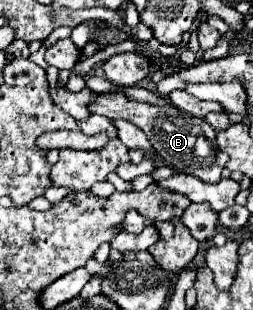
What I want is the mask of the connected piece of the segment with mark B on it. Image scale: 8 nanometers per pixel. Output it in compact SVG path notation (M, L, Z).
M101 93L91 103L91 113L109 117L113 121L125 119L137 125L153 149L159 153L161 163L171 167L175 173L195 175L207 183L215 183L221 179L221 171L227 163L227 155L219 149L215 141L215 129L201 117L193 117L189 113L177 113L175 107L155 107L141 101L129 101L123 93Z

